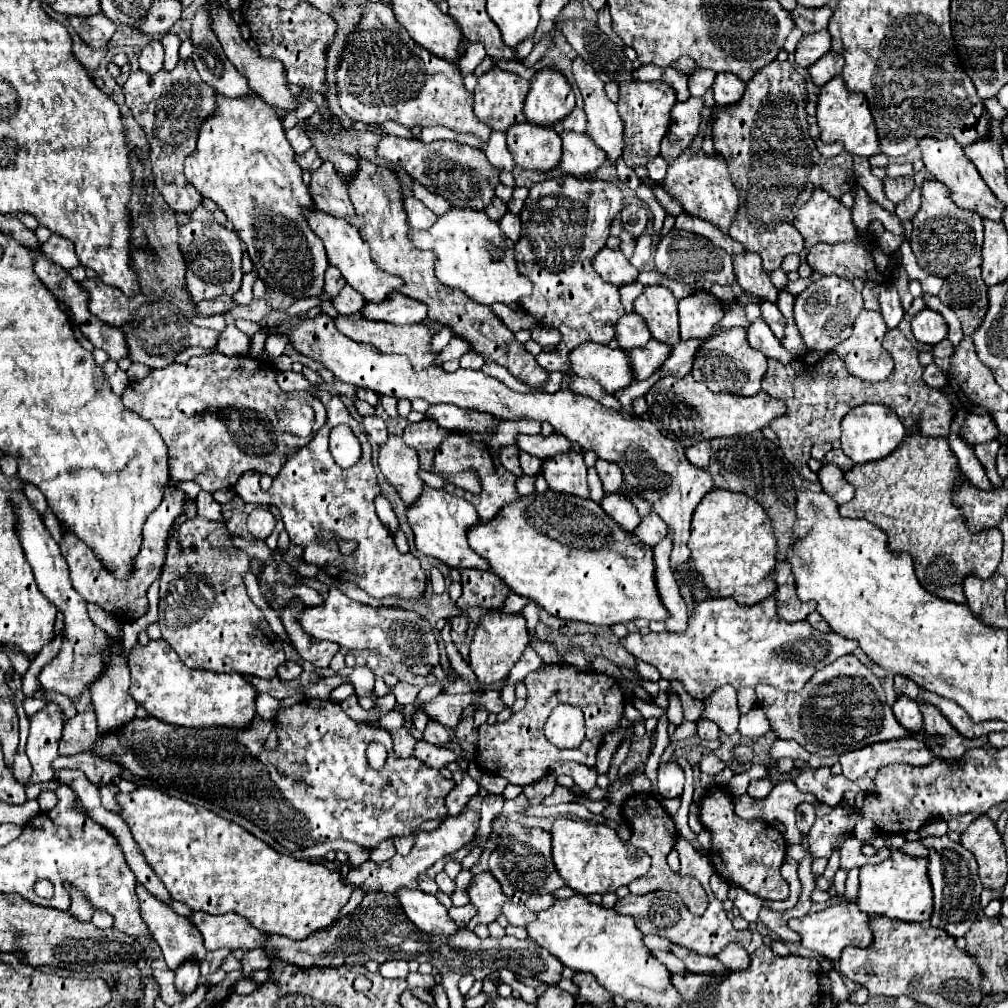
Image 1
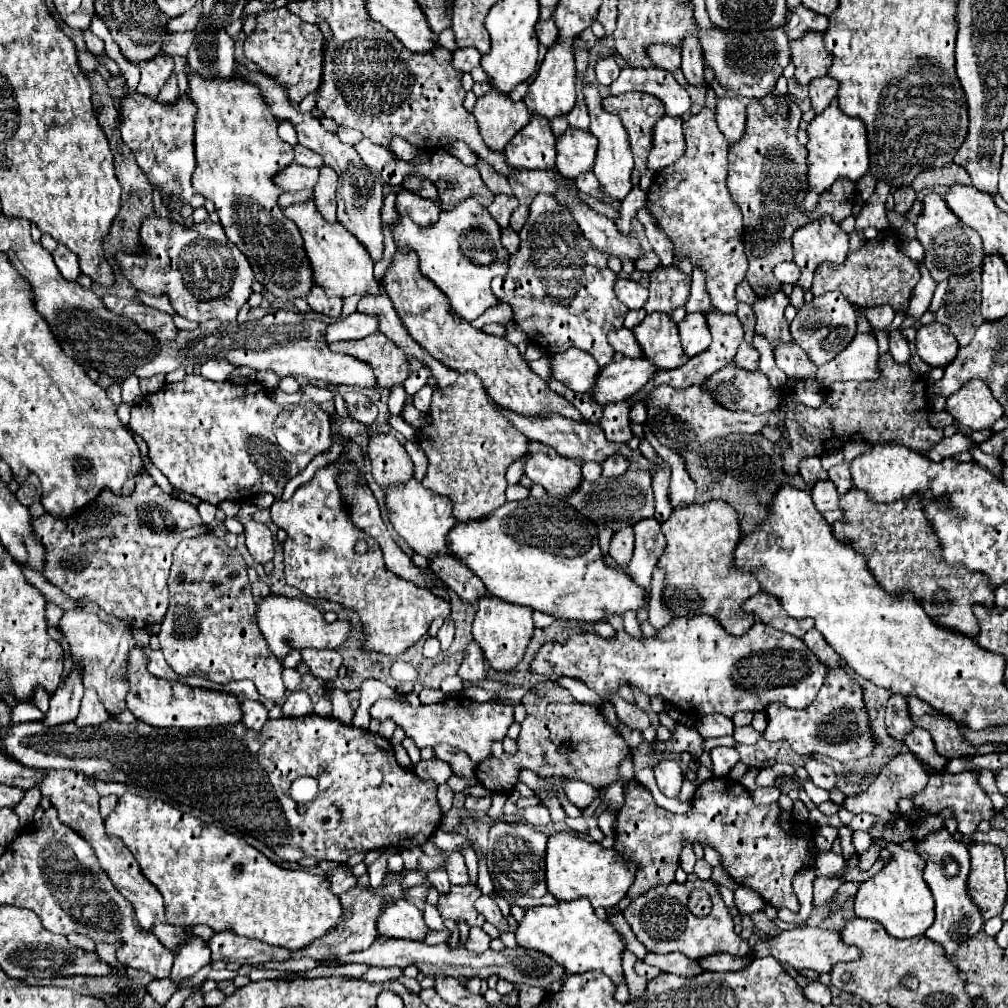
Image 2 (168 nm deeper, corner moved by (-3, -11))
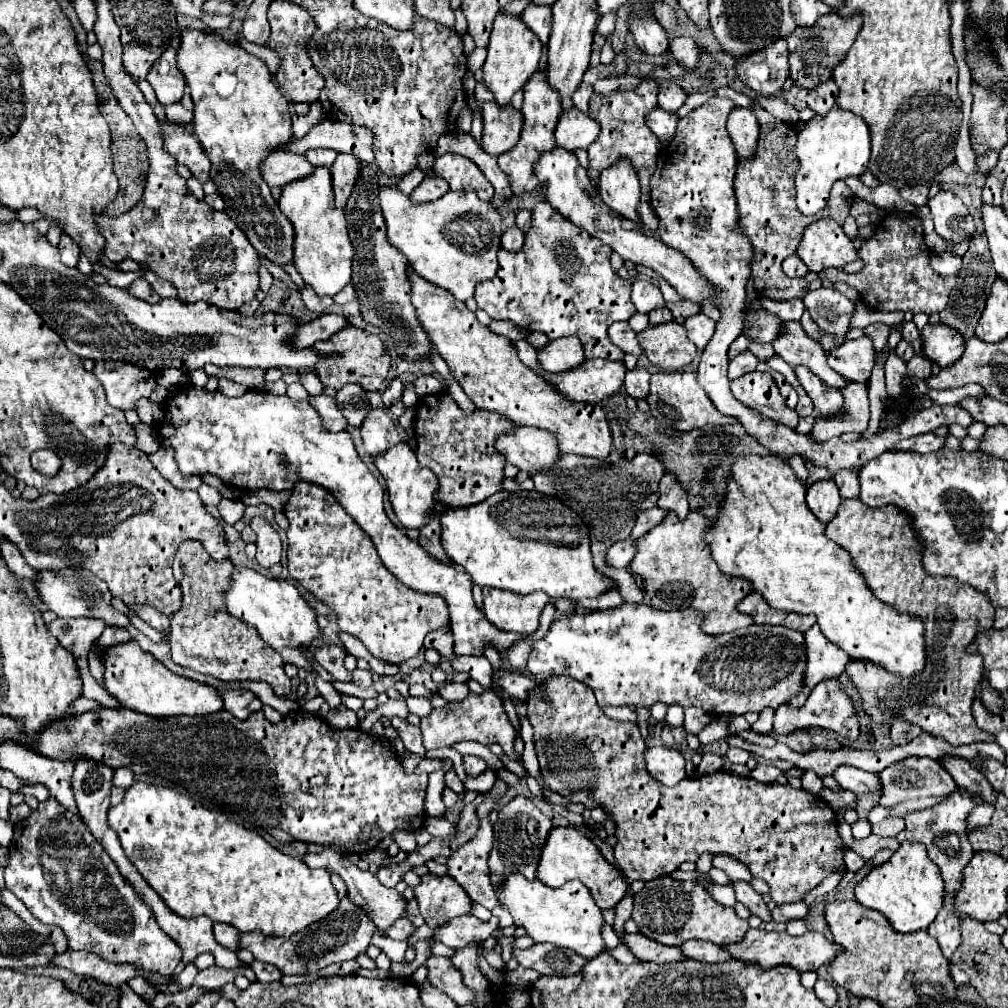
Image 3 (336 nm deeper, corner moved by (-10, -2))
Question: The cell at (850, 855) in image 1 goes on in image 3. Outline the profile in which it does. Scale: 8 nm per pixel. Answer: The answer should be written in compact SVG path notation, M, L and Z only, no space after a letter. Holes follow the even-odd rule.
M859 819L859 821L853 825L853 839L861 841L861 839L865 839L865 837L869 837L869 835L871 835L871 825L869 825L867 821Z

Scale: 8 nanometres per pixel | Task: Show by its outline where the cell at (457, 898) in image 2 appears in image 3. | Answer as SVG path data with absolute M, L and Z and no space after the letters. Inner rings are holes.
M423 875L421 883L413 887L415 899L419 903L421 913L429 913L429 919L423 927L419 927L421 939L429 939L433 929L447 923L453 917L467 915L471 911L471 899L461 889L453 877L439 877L439 875Z

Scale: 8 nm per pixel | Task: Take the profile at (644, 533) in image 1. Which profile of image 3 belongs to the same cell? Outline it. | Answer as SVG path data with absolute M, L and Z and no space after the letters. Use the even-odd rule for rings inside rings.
M653 507L653 509L647 509L645 513L641 513L641 517L637 517L637 521L635 521L631 539L639 539L641 535L649 533L655 525L659 525L665 519L665 515L667 515L667 511L659 509L659 507Z

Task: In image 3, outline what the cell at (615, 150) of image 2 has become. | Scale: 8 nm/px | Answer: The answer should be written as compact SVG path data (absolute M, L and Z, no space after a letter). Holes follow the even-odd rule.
M617 161L609 169L605 169L601 173L599 185L601 185L599 195L609 209L613 209L625 219L631 219L637 225L643 225L637 213L641 197L639 179L629 161Z

